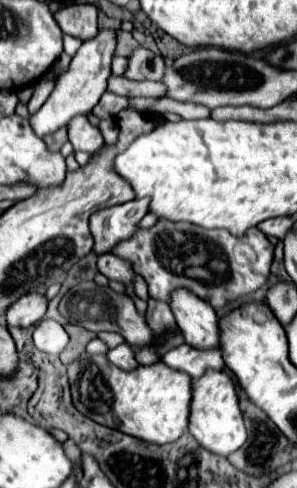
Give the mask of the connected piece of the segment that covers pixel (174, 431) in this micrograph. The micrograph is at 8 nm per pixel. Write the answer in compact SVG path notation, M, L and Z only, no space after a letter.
M83 353L67 365L67 375L75 409L99 425L157 445L173 443L187 431L191 377L177 369L169 369L163 361L123 371L111 365L107 355Z

